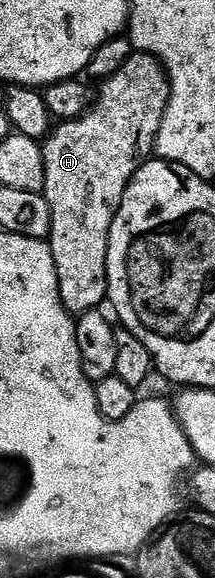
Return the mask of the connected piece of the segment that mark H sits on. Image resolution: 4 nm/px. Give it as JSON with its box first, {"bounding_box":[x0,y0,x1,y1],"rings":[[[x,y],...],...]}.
{"bounding_box":[41,53,171,316],"rings":[[[132,53],[130,60],[121,68],[121,72],[114,74],[112,78],[106,79],[102,83],[103,91],[98,91],[97,97],[92,101],[91,108],[82,114],[79,118],[74,118],[68,122],[60,121],[52,129],[42,143],[43,159],[45,160],[45,184],[41,191],[43,198],[49,204],[49,212],[53,212],[53,228],[49,245],[53,252],[53,264],[57,268],[57,280],[59,281],[59,291],[61,292],[61,304],[72,316],[87,314],[90,310],[100,309],[108,301],[107,297],[107,253],[109,252],[109,232],[113,228],[113,220],[123,203],[125,192],[133,180],[136,172],[149,161],[155,154],[155,141],[157,132],[161,128],[161,120],[165,116],[165,108],[169,104],[171,95],[171,82],[167,78],[167,72],[163,65],[158,62],[151,54]]]}

